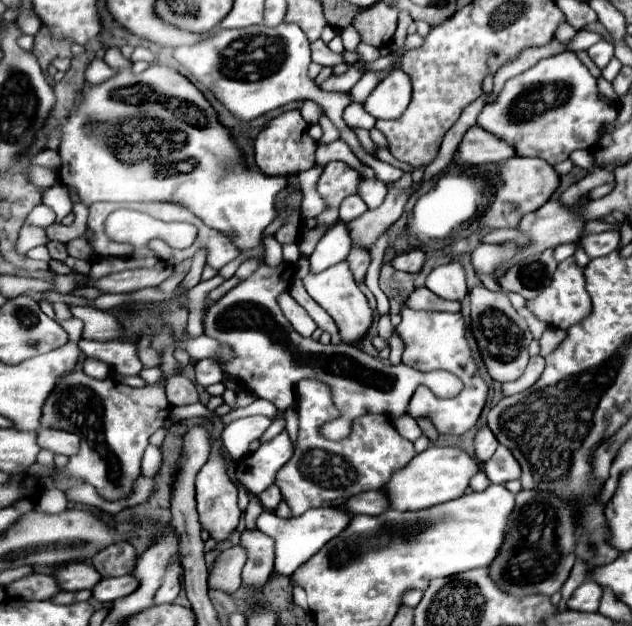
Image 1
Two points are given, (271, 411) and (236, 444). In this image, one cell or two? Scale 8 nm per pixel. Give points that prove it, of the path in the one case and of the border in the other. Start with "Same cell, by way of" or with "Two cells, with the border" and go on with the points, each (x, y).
Two cells, with the border (225, 426), (235, 421), (235, 419), (243, 419), (245, 417), (253, 417), (255, 415), (263, 415), (264, 417), (269, 417), (272, 421)

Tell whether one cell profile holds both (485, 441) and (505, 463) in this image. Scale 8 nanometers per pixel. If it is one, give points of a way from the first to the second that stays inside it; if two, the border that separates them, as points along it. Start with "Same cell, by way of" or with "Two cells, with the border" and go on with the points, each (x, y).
Two cells, with the border (482, 466), (489, 459), (491, 459), (493, 453), (497, 450), (497, 447), (499, 447), (500, 444)

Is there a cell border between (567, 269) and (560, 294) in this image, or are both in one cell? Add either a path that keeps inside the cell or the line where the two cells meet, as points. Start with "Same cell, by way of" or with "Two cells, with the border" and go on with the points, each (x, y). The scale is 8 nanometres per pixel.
Same cell, by way of (566, 282)

